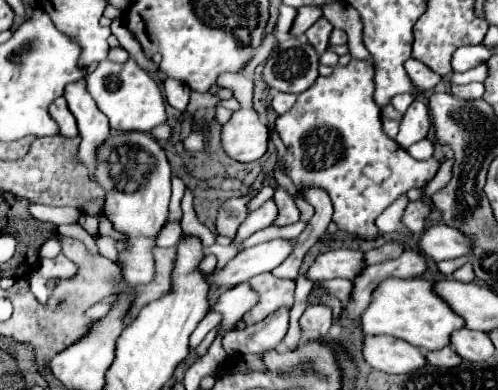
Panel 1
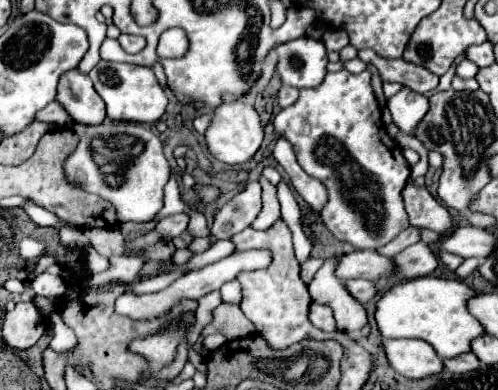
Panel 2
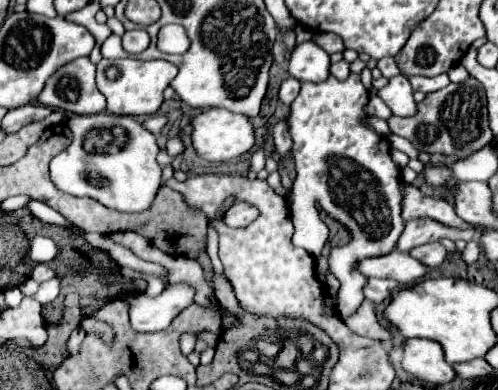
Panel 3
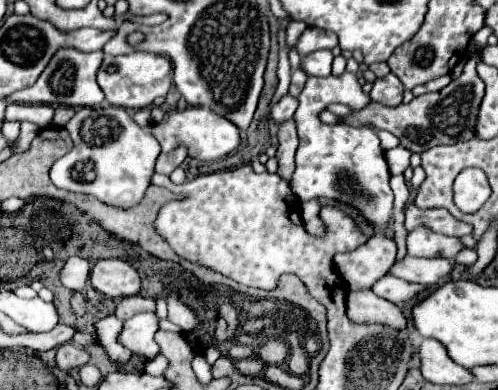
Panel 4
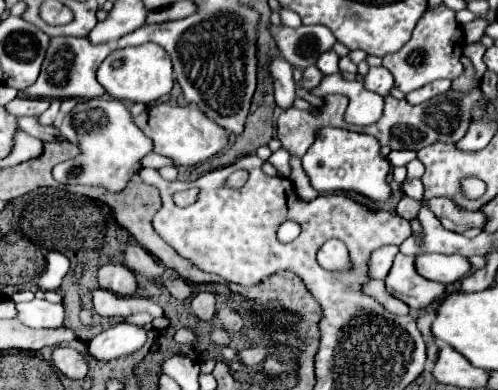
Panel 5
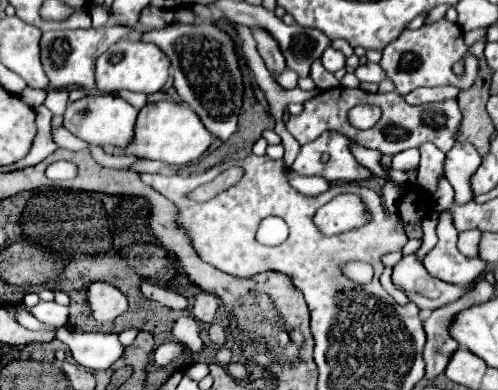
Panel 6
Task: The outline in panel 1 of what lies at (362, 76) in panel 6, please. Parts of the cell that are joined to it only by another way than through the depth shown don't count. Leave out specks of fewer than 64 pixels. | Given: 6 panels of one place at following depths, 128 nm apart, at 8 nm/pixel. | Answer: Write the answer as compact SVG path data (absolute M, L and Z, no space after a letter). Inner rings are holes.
M414 98L412 106L406 110L406 114L400 120L400 132L396 136L396 142L402 148L408 148L410 144L428 138L430 128L432 128L432 120L430 120L426 102L422 102L420 98Z

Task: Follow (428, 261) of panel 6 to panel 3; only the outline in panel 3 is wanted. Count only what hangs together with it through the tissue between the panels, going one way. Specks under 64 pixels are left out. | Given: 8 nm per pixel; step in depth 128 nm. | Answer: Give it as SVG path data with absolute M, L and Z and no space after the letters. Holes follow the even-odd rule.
M396 250L388 256L360 260L360 264L356 264L356 270L366 278L390 278L402 286L408 286L428 274L428 268L422 262L414 260L410 254Z

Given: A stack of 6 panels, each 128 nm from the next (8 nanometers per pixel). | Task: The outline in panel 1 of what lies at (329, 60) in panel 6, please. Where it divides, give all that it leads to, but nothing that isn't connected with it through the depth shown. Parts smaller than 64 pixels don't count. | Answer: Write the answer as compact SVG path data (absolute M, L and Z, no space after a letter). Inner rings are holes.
M292 38L280 44L276 52L270 54L262 70L262 80L278 92L302 94L318 78L318 54L304 38ZM292 44L292 58L290 58Z

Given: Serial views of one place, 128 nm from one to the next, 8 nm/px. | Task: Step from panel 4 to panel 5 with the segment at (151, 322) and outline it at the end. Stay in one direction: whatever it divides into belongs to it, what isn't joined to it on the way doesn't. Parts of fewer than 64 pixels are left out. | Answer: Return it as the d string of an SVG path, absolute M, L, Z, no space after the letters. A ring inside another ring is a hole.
M122 322L104 330L88 342L88 352L98 360L112 360L140 350L148 340L148 330L136 324Z

